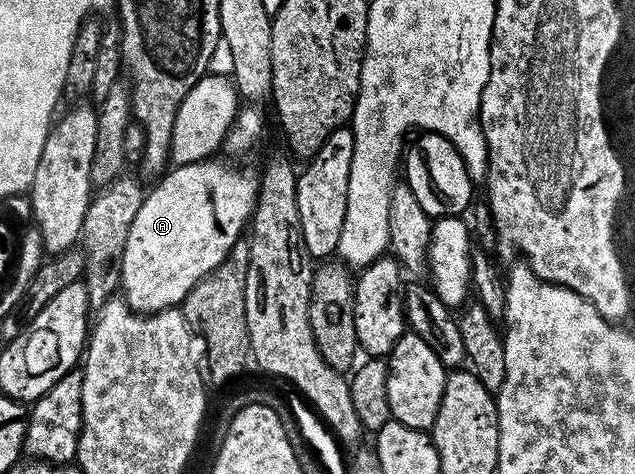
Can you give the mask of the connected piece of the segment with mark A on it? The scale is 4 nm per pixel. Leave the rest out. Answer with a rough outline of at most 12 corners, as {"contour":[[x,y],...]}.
{"contour":[[174,166],[123,249],[132,311],[181,305],[257,207],[249,167]]}

